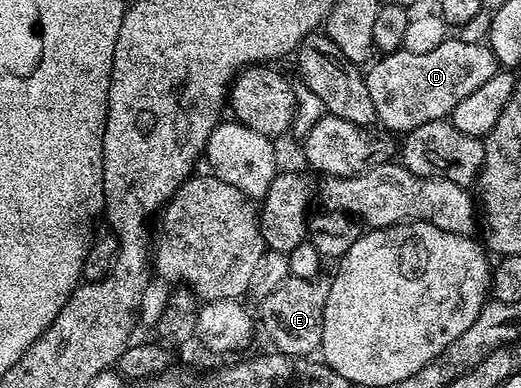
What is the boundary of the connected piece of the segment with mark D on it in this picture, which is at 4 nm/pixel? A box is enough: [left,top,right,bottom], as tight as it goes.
[364,38,498,134]

